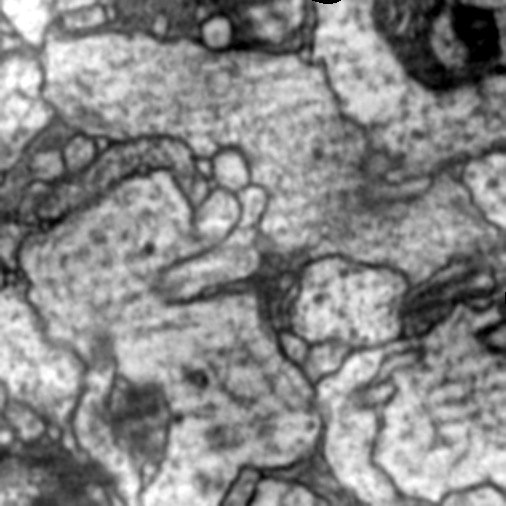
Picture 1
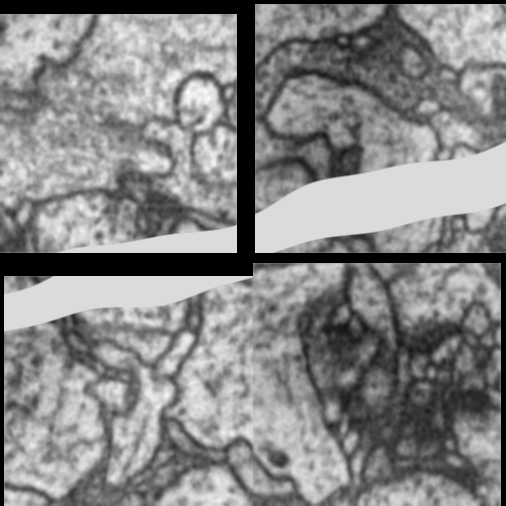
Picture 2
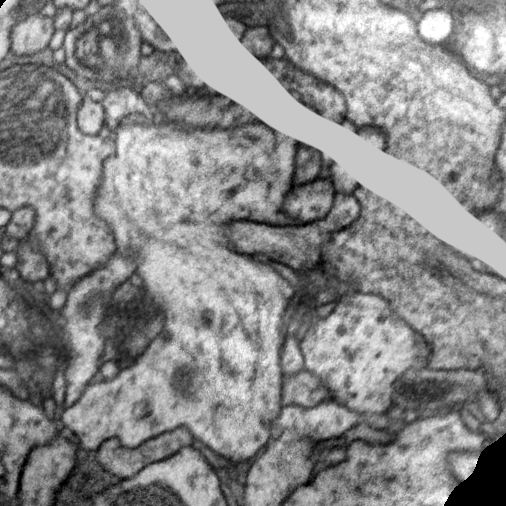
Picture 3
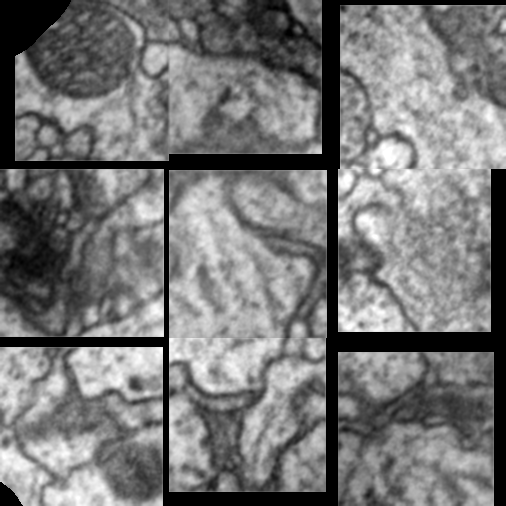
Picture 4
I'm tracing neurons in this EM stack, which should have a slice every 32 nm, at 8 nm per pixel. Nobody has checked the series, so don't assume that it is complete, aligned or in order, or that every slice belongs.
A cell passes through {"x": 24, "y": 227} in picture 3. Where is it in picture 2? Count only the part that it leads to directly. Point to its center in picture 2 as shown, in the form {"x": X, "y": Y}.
{"x": 477, "y": 321}

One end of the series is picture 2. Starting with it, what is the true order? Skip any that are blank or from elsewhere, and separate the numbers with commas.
2, 4, 1, 3

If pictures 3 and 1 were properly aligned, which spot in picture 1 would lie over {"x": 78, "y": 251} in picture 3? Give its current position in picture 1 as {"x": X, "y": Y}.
{"x": 57, "y": 389}

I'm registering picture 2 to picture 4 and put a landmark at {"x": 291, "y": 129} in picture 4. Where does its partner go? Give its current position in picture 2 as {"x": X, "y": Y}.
{"x": 285, "y": 123}

